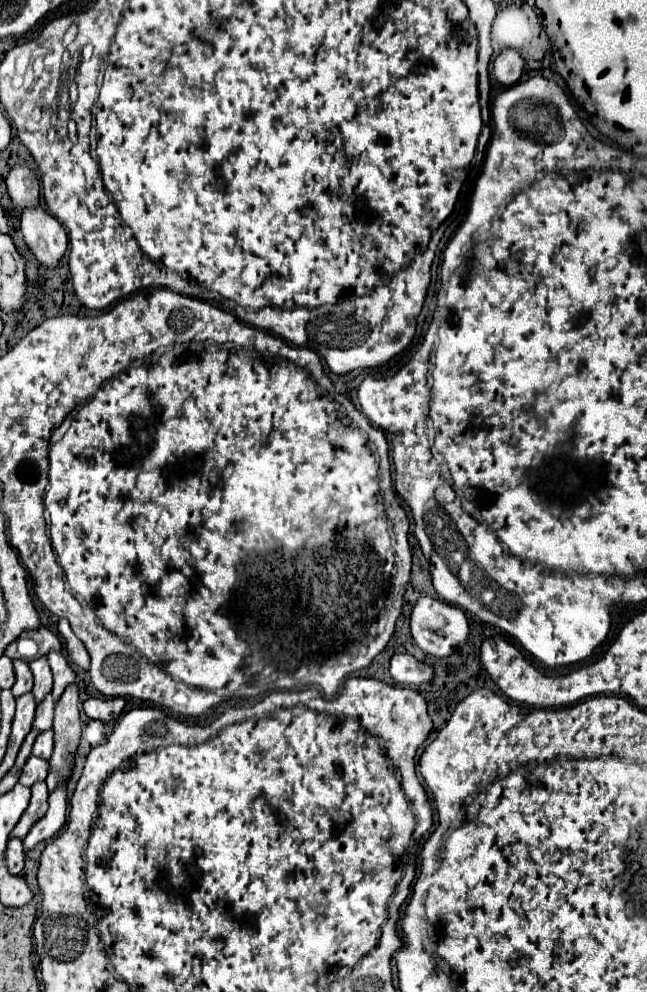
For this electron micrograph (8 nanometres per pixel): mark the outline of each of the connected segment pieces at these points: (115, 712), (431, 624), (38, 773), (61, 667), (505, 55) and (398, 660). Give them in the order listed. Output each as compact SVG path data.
M90 697L90 699L84 701L84 713L90 719L114 723L122 715L124 705L126 705L126 701L122 697L114 697L114 699L94 699L94 697Z
M422 595L410 615L410 629L412 629L412 637L418 643L418 647L432 657L448 657L452 655L458 647L462 647L468 639L468 619L466 613L460 607L452 607L444 601L432 599Z
M30 755L30 759L26 761L24 769L22 769L22 775L20 775L20 783L32 787L36 781L44 781L48 775L48 763L40 757L34 757Z
M50 651L50 655L46 655L46 657L48 657L50 669L54 673L54 689L52 689L52 695L54 695L54 699L58 699L64 693L64 689L70 683L74 683L76 673L70 667L68 659L62 655L62 651Z
M512 47L502 49L500 55L494 59L494 65L492 65L494 77L498 79L498 83L502 83L506 87L514 85L522 77L522 69L524 69L524 59Z
M396 653L390 659L390 675L398 685L422 685L432 679L434 671L430 665L420 663L414 655L408 653Z

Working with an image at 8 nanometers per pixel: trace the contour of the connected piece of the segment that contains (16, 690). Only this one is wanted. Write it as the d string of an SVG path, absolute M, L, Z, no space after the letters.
M14 659L14 673L16 673L16 683L12 687L12 693L14 697L20 697L22 693L30 691L32 689L32 671L28 667L28 663L22 663L22 659Z

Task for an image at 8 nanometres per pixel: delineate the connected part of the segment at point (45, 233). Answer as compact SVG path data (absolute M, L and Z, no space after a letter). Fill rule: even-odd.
M40 203L38 207L26 207L20 217L20 231L34 257L44 267L58 265L60 257L66 253L68 237L54 215L50 215Z

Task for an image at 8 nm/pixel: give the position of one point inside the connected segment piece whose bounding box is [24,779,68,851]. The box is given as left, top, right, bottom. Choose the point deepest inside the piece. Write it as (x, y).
(51, 823)

